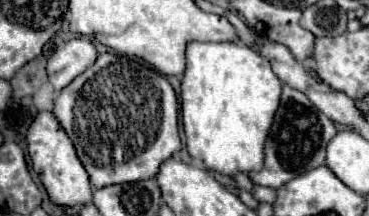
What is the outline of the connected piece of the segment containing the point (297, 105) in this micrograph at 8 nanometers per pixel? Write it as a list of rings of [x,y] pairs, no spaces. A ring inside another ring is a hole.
[[[284,84],[280,108],[276,110],[274,124],[264,144],[264,168],[258,172],[250,172],[248,174],[250,180],[260,186],[280,188],[282,184],[304,174],[306,170],[324,164],[324,148],[334,134],[336,134],[334,122],[326,118],[326,114],[322,114],[302,92]]]

